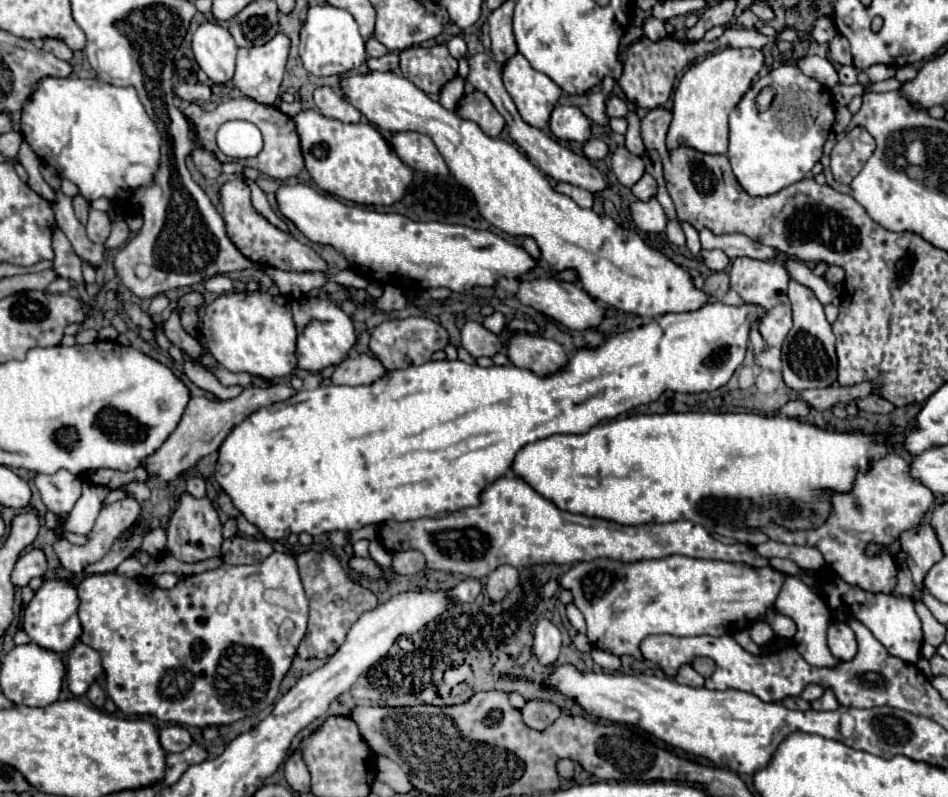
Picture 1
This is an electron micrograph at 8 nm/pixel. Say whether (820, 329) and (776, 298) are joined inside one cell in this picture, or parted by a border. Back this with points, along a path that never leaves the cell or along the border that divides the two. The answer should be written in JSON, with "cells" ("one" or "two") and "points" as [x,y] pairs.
{"cells":"two","points":[[781,348],[790,329],[793,329],[791,301],[787,294],[791,278]]}

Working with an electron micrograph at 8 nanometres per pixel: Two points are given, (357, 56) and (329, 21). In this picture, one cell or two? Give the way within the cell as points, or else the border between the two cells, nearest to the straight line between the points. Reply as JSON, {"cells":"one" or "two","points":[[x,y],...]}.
{"cells":"one","points":[[358,55],[353,42]]}

